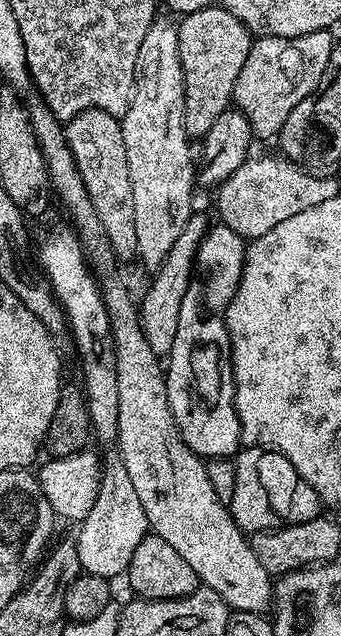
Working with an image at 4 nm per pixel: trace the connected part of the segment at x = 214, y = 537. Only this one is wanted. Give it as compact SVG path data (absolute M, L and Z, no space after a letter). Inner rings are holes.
M33 97L26 98L24 106L30 113L30 127L46 161L49 189L70 213L69 221L82 239L82 248L98 279L104 308L110 317L110 333L114 335L114 388L120 392L116 452L122 458L128 480L132 480L132 488L136 488L136 496L140 496L150 530L158 534L160 540L168 540L168 544L172 544L172 548L176 548L180 557L192 567L192 572L196 572L199 583L219 594L231 611L243 610L253 614L269 611L274 600L272 575L260 560L256 560L250 538L234 523L227 503L216 497L216 491L208 481L206 462L184 444L172 416L166 372L163 363L158 363L161 362L160 356L152 352L148 340L144 340L140 302L130 291L130 278L122 267L125 265L120 264L114 255L104 224L100 224L96 208L92 208L88 188L84 188L84 180L80 180L80 172L66 143L63 123L46 107L41 97Z

